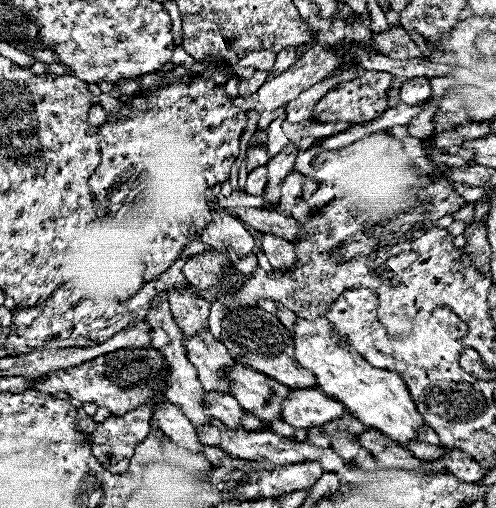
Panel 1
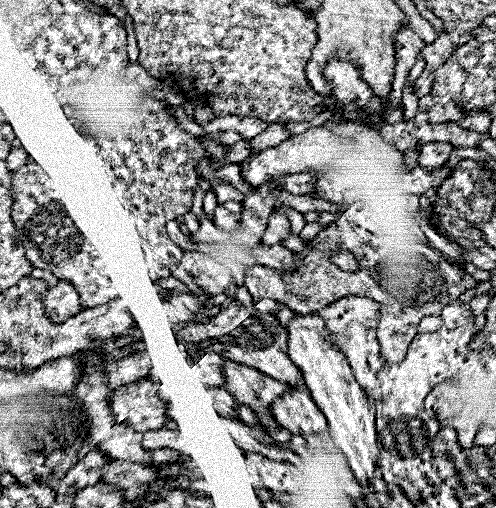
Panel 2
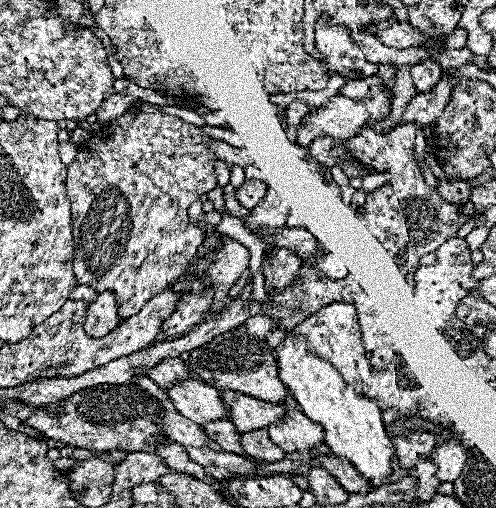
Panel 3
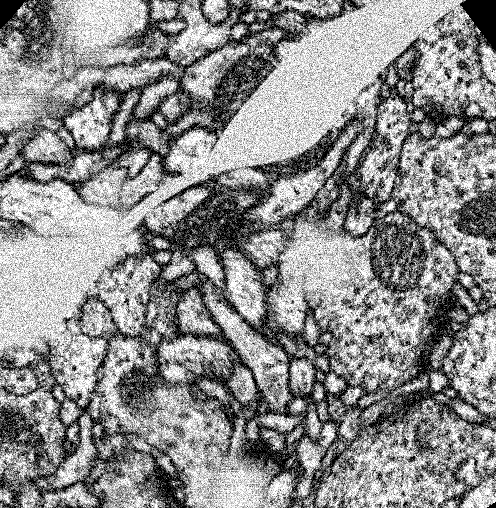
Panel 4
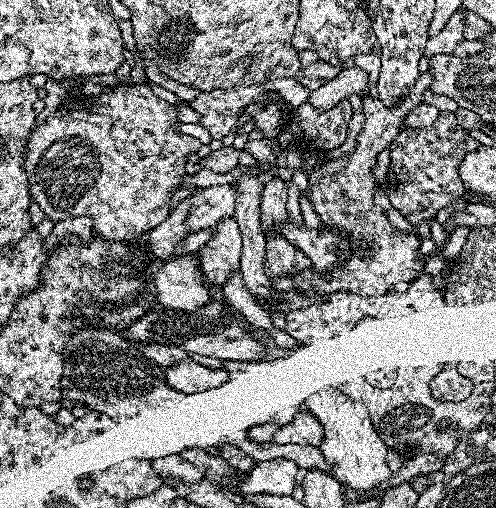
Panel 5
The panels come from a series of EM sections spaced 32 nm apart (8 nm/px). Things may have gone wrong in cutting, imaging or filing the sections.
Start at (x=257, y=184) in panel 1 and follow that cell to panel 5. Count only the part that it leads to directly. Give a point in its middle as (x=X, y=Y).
(x=223, y=161)

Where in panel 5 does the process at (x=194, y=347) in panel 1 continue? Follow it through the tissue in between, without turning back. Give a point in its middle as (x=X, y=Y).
(x=187, y=377)

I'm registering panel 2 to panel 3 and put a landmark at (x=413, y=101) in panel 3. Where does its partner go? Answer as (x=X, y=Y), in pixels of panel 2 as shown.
(x=414, y=173)

